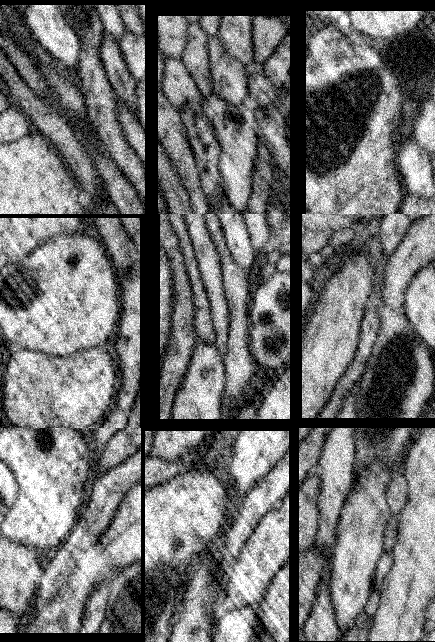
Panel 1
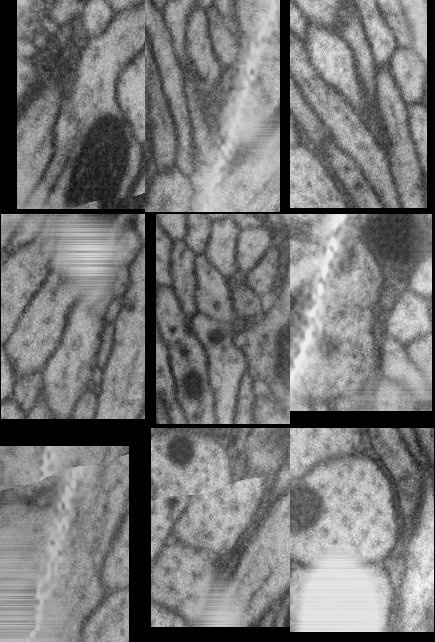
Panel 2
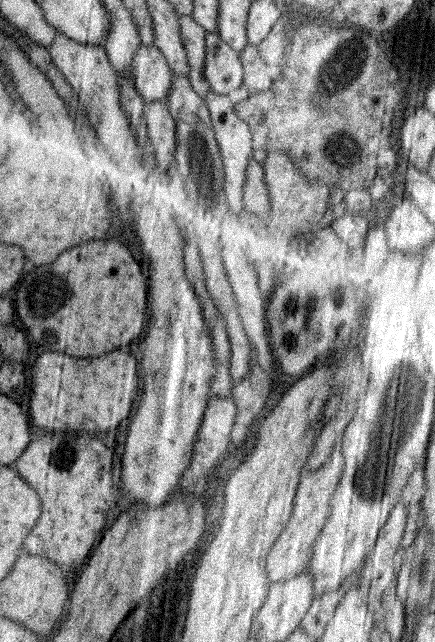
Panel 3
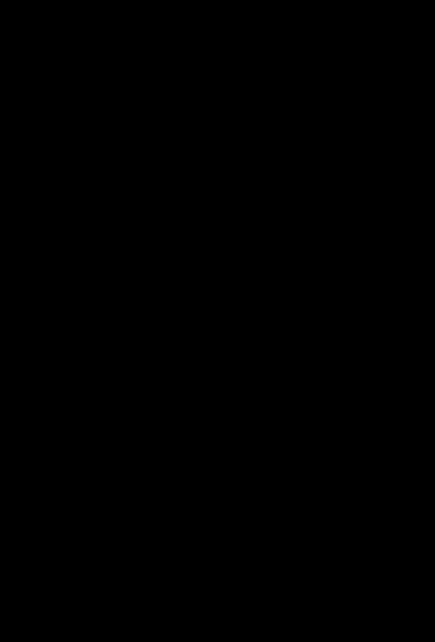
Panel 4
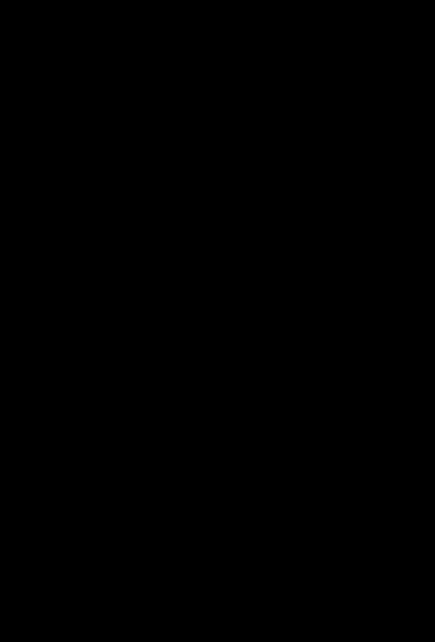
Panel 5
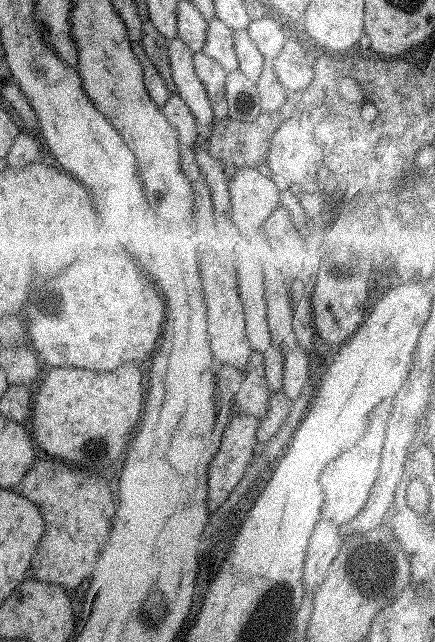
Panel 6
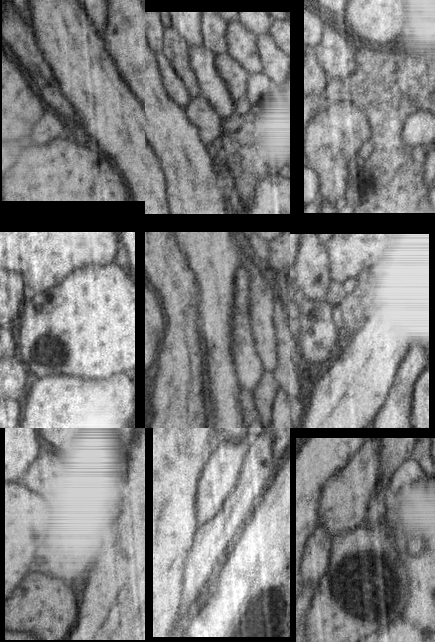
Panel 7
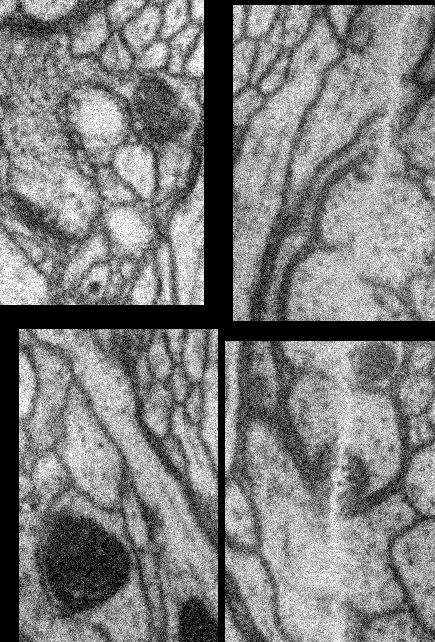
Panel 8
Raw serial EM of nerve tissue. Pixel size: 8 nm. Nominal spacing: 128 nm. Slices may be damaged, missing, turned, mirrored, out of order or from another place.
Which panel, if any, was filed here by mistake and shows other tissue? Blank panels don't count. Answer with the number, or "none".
none

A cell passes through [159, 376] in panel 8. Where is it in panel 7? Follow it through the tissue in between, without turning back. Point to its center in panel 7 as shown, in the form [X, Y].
[289, 375]

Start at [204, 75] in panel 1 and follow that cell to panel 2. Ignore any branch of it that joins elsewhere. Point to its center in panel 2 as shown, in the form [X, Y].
[183, 261]

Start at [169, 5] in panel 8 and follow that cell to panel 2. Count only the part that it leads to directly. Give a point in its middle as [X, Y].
[199, 226]

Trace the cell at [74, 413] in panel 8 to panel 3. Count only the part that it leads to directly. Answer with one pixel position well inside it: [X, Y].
[290, 557]

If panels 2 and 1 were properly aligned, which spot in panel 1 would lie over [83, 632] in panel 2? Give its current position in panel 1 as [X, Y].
[222, 635]

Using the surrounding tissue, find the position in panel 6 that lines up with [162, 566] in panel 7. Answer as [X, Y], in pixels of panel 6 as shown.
[173, 559]

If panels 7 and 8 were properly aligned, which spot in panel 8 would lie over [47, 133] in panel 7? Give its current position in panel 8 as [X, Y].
[400, 160]

